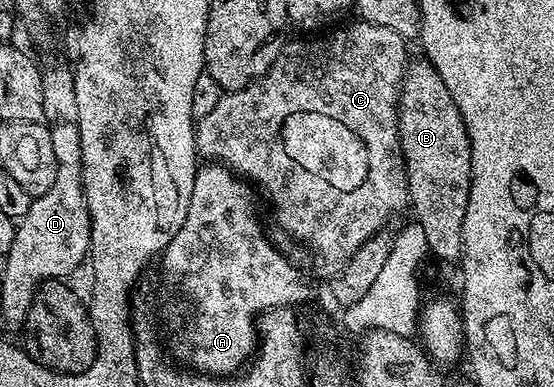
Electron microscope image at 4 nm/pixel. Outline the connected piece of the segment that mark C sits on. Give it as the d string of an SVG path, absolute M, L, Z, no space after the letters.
M355 20L352 26L345 25L340 25L322 36L308 37L311 38L308 42L284 41L277 60L273 60L273 64L259 79L250 82L243 90L228 90L219 96L216 106L211 108L208 115L198 119L195 128L195 148L200 159L211 164L222 163L240 178L254 183L261 194L263 189L264 196L271 201L271 210L275 213L275 226L279 229L270 231L269 234L275 247L300 270L327 280L334 279L349 264L353 254L373 235L380 233L386 227L383 225L394 214L401 213L409 206L407 169L399 139L399 88L403 85L403 75L406 74L409 65L408 39L393 32L393 28L385 28L381 24Z

